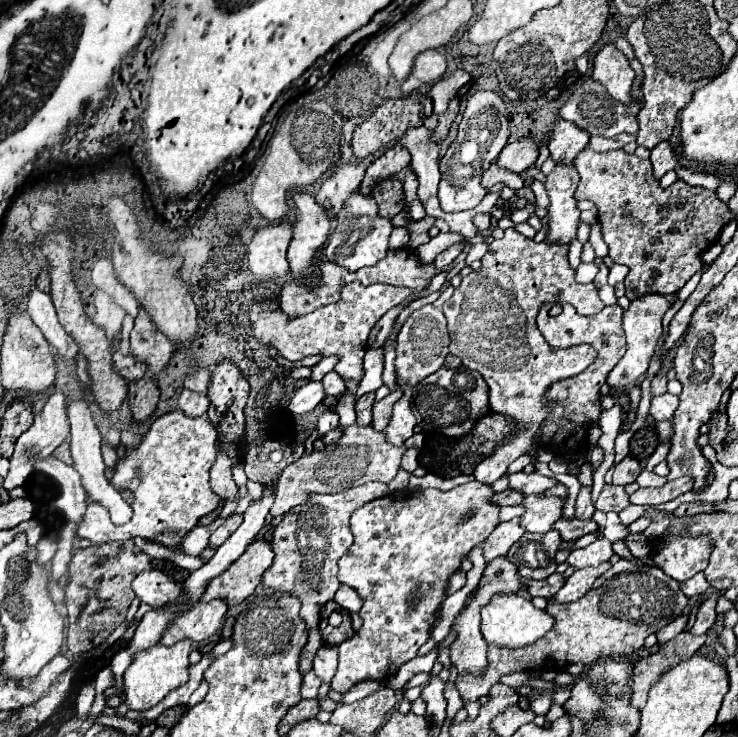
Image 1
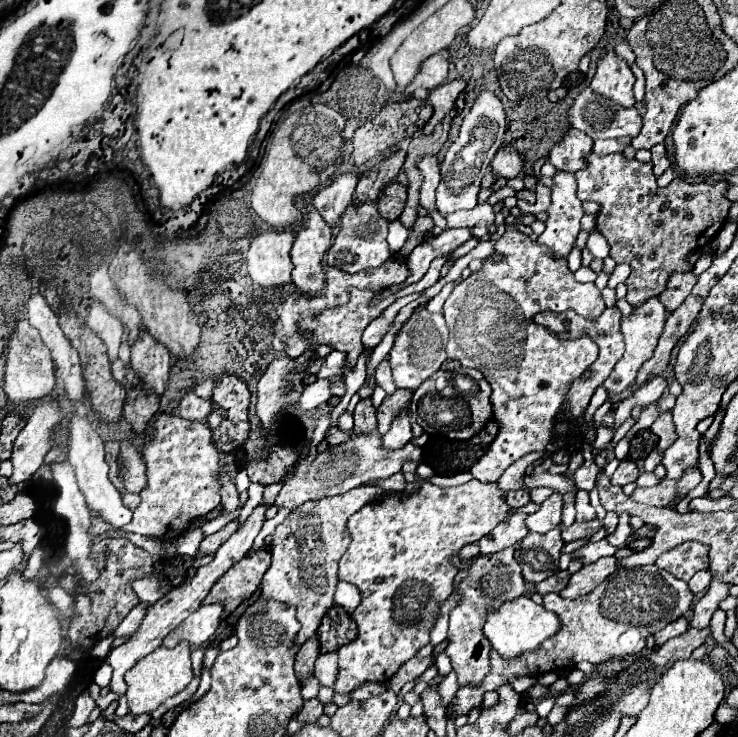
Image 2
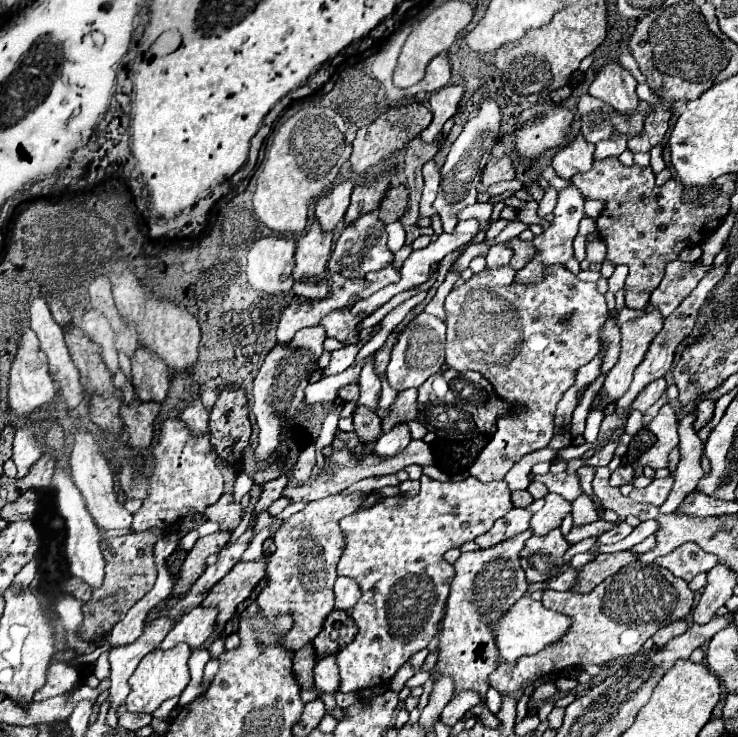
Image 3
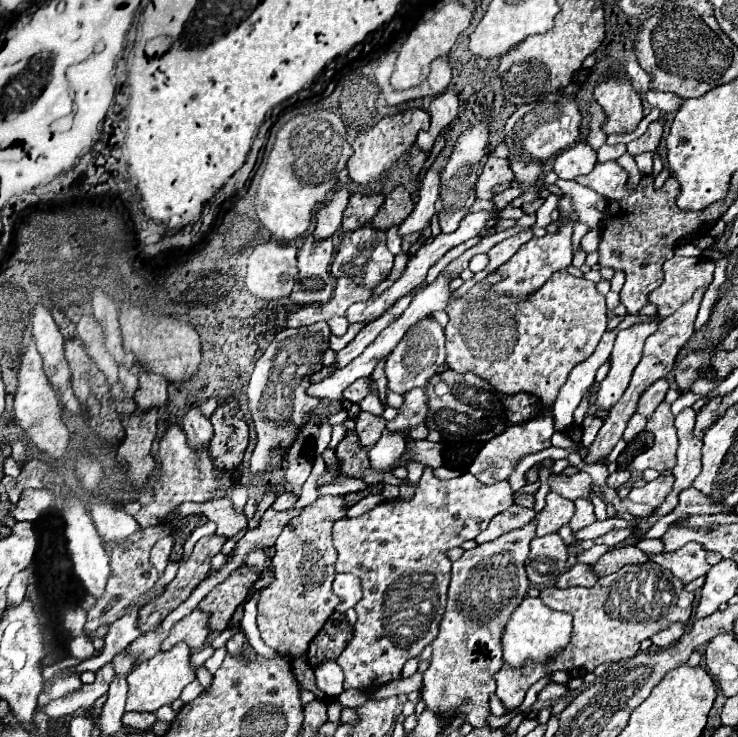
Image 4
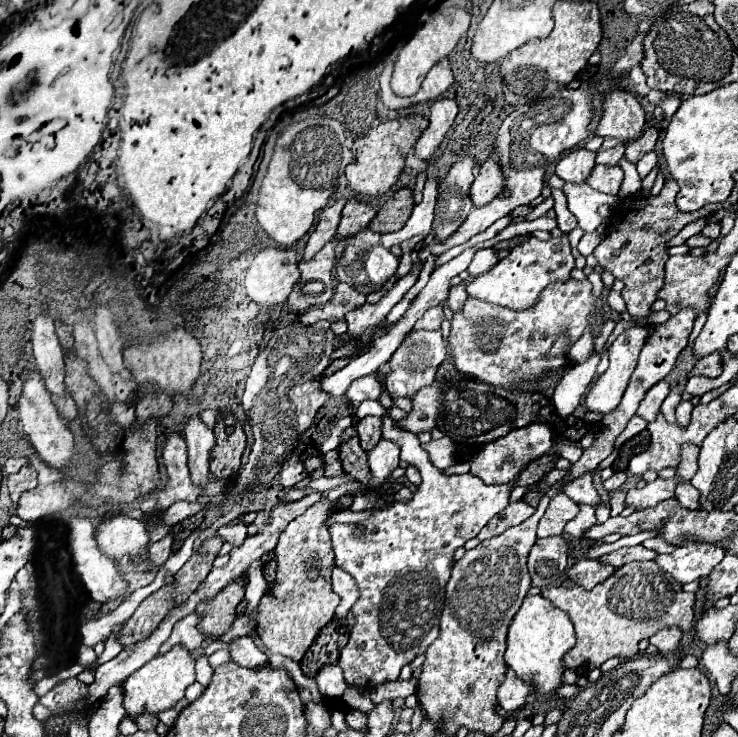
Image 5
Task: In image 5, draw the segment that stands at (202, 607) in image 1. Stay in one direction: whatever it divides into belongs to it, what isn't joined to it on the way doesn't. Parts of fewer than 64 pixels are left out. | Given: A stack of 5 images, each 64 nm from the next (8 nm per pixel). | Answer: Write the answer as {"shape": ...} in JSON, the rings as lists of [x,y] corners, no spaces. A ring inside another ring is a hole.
{"shape":[[[188,614],[186,618],[182,618],[180,622],[176,622],[170,638],[160,646],[160,654],[166,654],[170,652],[174,646],[184,646],[188,648],[190,652],[196,650],[202,642],[204,642],[204,634],[196,630],[196,624],[198,624],[198,616],[196,614]]]}

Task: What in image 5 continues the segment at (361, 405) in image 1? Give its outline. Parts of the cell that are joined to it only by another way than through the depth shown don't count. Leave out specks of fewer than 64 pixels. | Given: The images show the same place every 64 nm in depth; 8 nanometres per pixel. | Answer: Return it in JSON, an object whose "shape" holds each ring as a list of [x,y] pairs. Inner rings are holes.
{"shape":[[[366,416],[356,424],[356,432],[360,438],[362,450],[370,452],[380,442],[380,438],[382,438],[380,428],[382,428],[382,422],[380,422],[380,418],[374,418],[374,416]]]}

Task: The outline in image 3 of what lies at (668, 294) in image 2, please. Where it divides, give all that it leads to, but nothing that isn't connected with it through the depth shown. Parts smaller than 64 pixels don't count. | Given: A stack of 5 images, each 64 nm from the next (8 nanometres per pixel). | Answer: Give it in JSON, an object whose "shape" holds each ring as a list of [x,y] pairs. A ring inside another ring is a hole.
{"shape":[[[668,262],[664,280],[652,292],[650,302],[660,310],[664,318],[670,316],[680,306],[680,302],[696,288],[696,284],[708,274],[708,268],[710,266],[704,266],[700,262]]]}

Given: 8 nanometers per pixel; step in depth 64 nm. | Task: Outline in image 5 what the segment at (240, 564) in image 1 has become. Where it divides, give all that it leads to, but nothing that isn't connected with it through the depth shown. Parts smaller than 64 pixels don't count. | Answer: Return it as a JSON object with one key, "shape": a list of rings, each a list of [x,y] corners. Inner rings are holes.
{"shape":[[[238,578],[232,584],[228,584],[216,598],[198,604],[196,614],[200,616],[198,628],[202,634],[218,640],[230,630],[230,626],[236,620],[236,606],[244,598],[244,586],[246,578]]]}

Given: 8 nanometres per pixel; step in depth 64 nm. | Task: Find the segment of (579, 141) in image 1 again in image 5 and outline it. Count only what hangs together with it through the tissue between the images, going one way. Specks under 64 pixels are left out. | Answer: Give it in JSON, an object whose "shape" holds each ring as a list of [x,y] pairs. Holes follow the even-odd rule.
{"shape":[[[572,150],[556,164],[556,174],[570,184],[584,184],[588,174],[594,168],[594,152],[588,150]]]}

